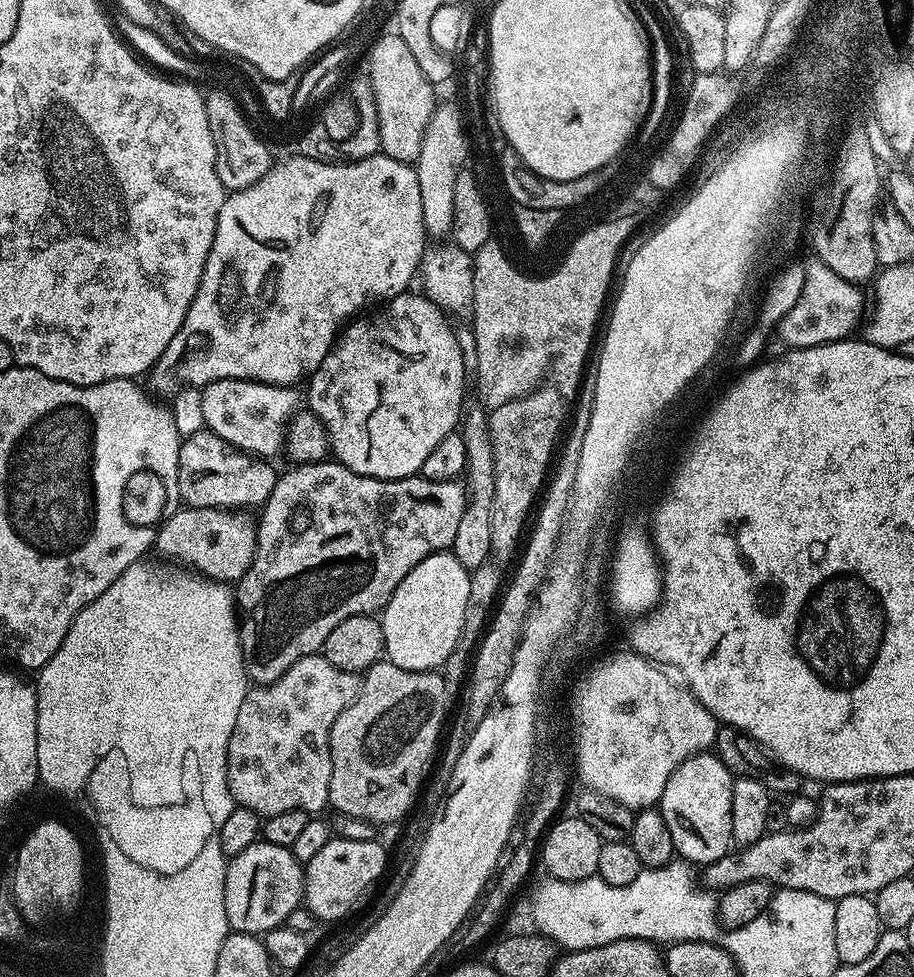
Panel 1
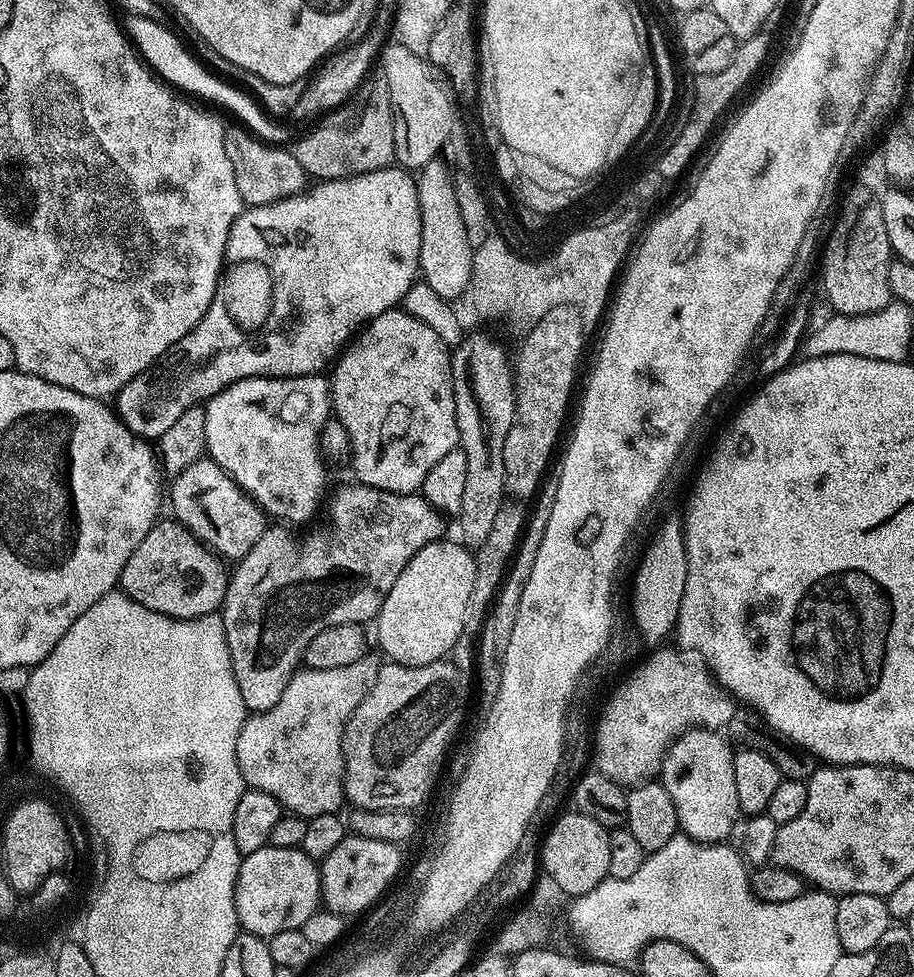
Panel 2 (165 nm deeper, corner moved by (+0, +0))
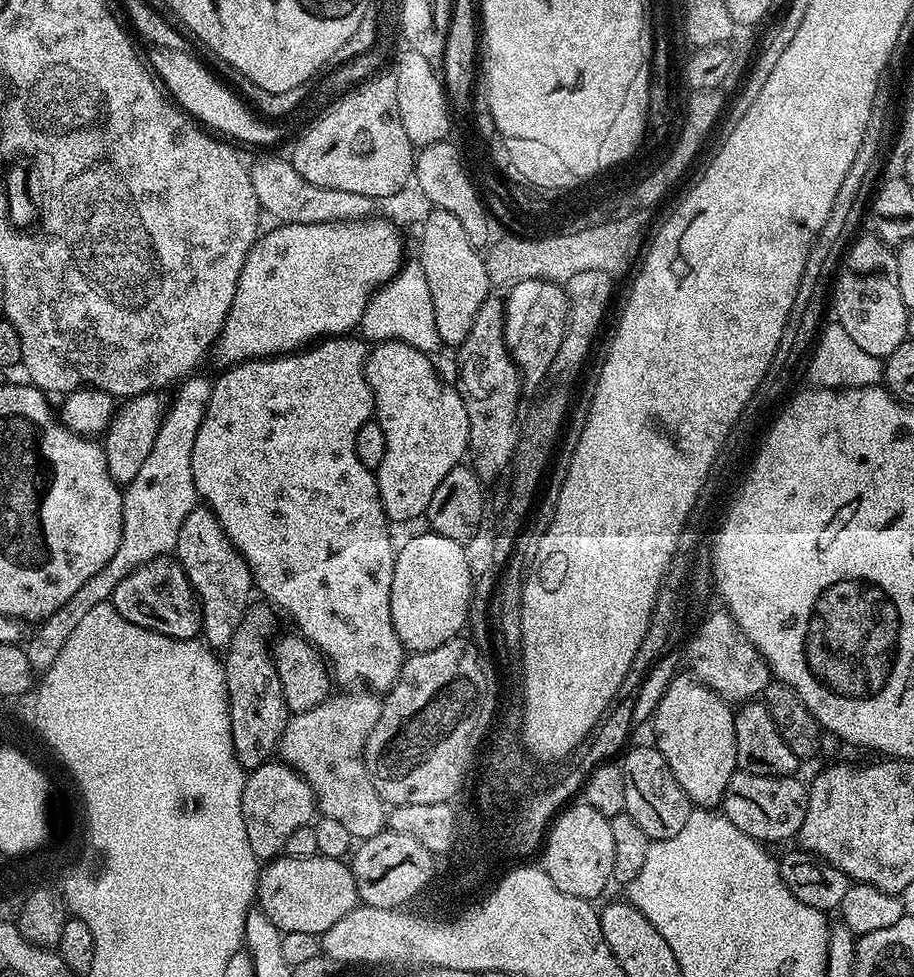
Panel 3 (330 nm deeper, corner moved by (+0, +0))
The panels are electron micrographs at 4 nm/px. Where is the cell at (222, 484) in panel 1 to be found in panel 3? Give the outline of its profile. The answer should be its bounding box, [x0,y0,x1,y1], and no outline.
[174,506,254,650]

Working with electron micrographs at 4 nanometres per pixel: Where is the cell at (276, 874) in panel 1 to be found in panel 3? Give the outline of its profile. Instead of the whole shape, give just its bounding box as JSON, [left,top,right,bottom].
[256,854,360,936]

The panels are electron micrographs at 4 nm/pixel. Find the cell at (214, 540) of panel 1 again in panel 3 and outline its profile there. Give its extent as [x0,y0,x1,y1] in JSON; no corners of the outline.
[110,555,201,640]

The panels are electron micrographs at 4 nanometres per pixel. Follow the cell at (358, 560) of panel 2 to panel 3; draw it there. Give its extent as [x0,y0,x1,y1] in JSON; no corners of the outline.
[222,606,290,770]

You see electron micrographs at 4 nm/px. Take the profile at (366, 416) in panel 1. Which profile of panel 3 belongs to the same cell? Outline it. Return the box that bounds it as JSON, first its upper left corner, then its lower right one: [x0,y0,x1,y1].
[364,340,469,522]

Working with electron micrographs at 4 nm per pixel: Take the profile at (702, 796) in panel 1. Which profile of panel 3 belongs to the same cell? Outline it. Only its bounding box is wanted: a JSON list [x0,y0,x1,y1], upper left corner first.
[650,674,738,810]

